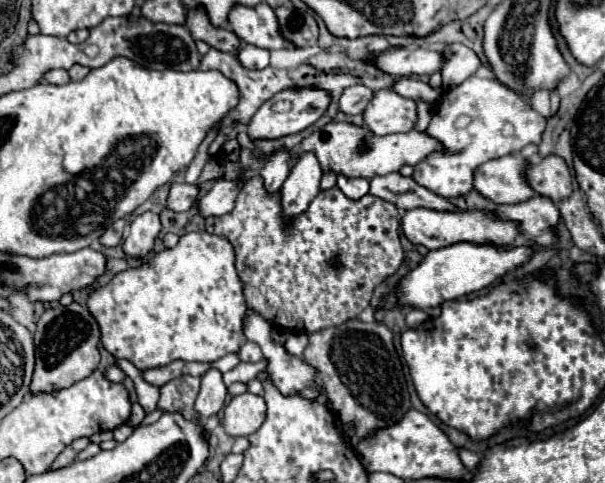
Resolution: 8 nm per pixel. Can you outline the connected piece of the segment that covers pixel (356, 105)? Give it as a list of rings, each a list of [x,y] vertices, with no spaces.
[[[352,85],[340,97],[340,111],[346,115],[358,115],[366,109],[366,105],[372,97],[374,97],[374,93],[368,87]]]

